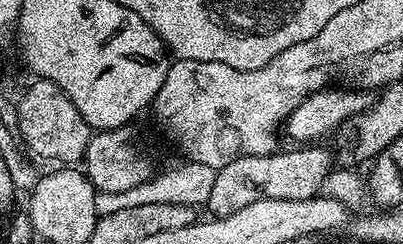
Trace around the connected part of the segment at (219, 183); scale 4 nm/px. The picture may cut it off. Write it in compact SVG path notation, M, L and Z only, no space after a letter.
M311 143L306 147L291 147L295 149L287 149L284 153L249 155L225 163L213 179L206 212L209 211L211 217L224 217L233 215L233 211L241 211L241 207L249 207L249 203L257 203L257 199L309 199L316 196L325 175L329 175L333 168L332 154L330 157L320 145Z

